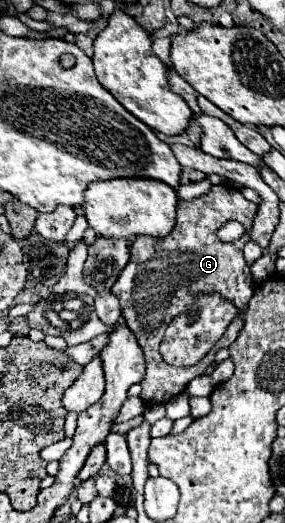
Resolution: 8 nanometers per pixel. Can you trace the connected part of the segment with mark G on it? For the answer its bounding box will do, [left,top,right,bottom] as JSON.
[113,186,257,404]

